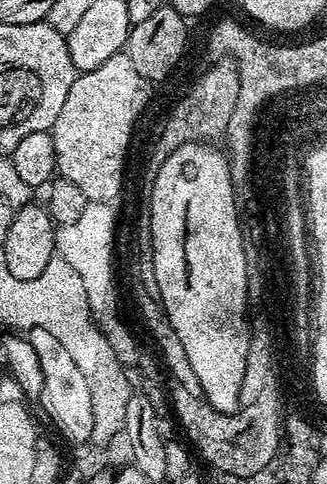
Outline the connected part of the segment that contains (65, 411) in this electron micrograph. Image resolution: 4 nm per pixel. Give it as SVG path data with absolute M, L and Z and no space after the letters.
M29 328L27 339L35 348L39 358L40 369L43 372L43 390L41 394L40 411L49 415L49 420L71 440L74 445L93 440L93 407L91 406L91 390L87 386L87 378L75 366L71 354L48 330Z

